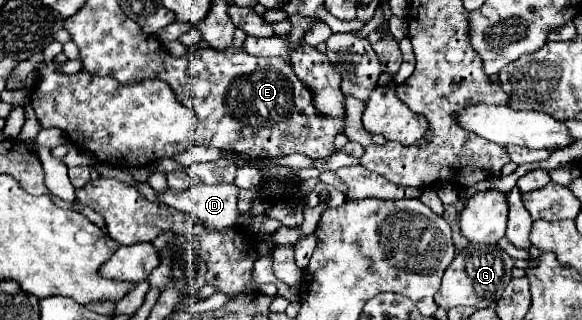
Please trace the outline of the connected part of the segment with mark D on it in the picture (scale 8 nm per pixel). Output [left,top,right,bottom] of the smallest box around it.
[158,183,238,231]

